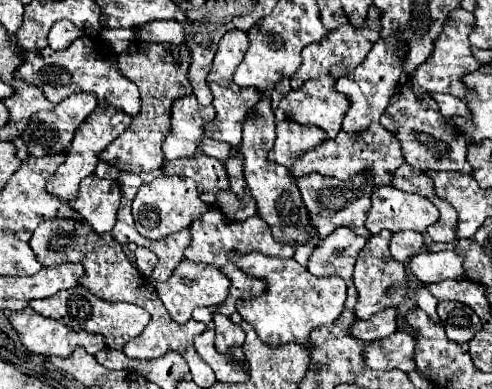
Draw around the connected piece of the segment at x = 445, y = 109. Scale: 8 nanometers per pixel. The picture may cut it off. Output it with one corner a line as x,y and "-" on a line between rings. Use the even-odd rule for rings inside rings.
434,93
432,97
436,99
436,103
438,103
440,113
442,113
442,117
444,117
444,119
448,119
448,121
450,121
450,119
456,119
456,117
462,117
462,119
470,117
468,105
466,105
464,101
454,99
452,95
446,95
446,93

